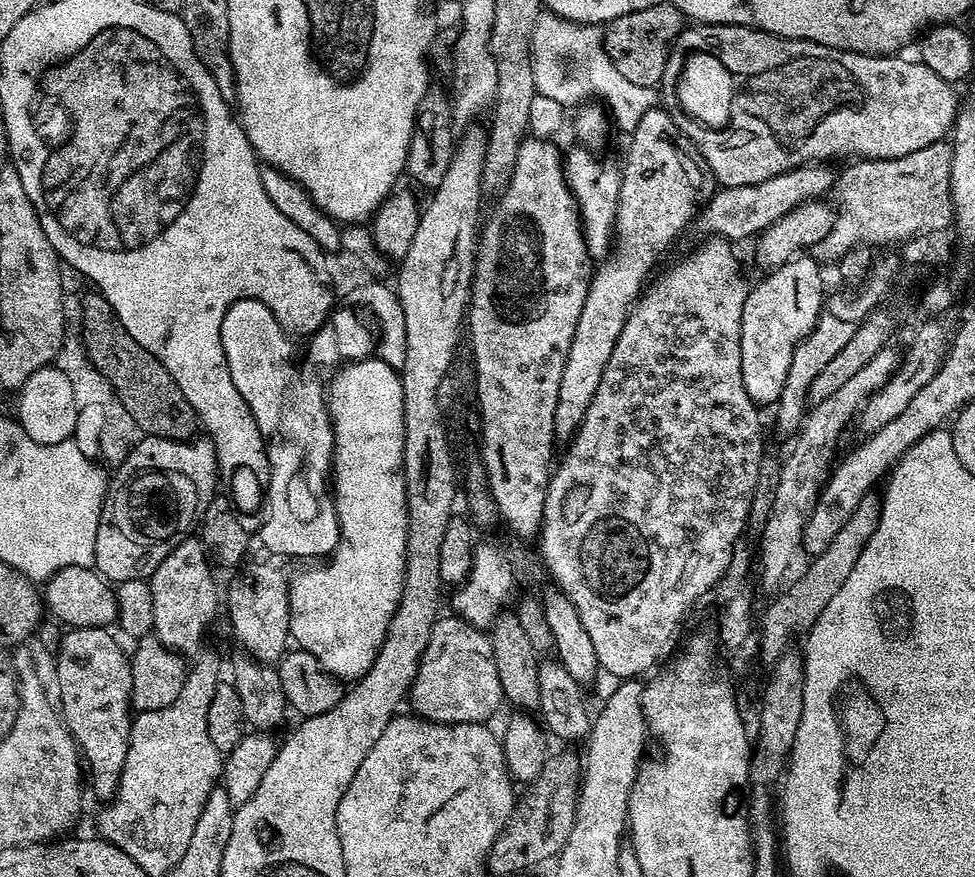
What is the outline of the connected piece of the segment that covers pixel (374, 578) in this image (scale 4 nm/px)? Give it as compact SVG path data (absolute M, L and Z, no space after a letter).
M361 358L343 365L344 370L344 432L342 428L342 447L338 452L338 476L340 481L334 484L336 513L340 519L340 545L332 553L330 559L321 568L308 568L296 577L291 577L286 593L289 596L289 630L291 639L301 649L308 651L318 660L330 675L341 682L355 682L370 670L378 650L388 633L390 618L400 601L404 585L404 547L408 537L408 503L406 502L406 482L404 481L404 398L400 372L378 358Z

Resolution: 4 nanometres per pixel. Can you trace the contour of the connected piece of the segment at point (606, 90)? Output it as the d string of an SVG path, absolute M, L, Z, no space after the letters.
M543 11L535 23L531 42L531 69L534 70L537 93L572 108L589 100L599 99L609 110L611 119L631 130L646 114L657 107L659 93L656 88L637 86L614 67L604 46L604 28L597 24L580 24Z

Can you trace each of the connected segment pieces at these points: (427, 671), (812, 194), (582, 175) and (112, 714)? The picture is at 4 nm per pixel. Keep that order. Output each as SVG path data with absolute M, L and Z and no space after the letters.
M455 614L441 615L436 621L434 630L430 633L430 642L426 646L426 650L420 659L420 665L416 671L416 677L412 683L412 691L410 693L410 704L412 700L411 711L419 716L421 720L431 720L433 724L483 724L491 721L491 716L499 710L500 704L505 703L504 691L502 690L502 682L498 682L498 666L494 666L494 650L492 649L492 641L489 633L482 628L475 628L470 622L461 620Z
M813 162L803 164L801 168L792 168L789 172L778 174L774 178L766 178L766 182L758 182L750 186L734 186L733 188L721 187L712 193L711 200L700 209L698 213L698 225L708 236L722 236L729 242L737 242L736 240L744 240L755 237L757 234L765 232L774 222L778 222L778 218L782 218L797 207L804 204L807 200L814 200L823 197L825 194L831 193L838 175L837 169L828 168L827 163Z
M576 146L572 153L567 153L564 161L564 174L568 177L568 185L580 208L580 222L584 229L584 241L588 247L588 255L592 258L604 258L609 255L614 244L616 227L616 211L620 197L620 173L608 160L599 160L595 151L583 146Z
M108 628L65 631L60 638L60 650L55 655L55 687L60 690L58 708L76 740L87 771L88 768L92 771L92 792L100 802L111 800L120 785L134 715L132 661L110 633Z

